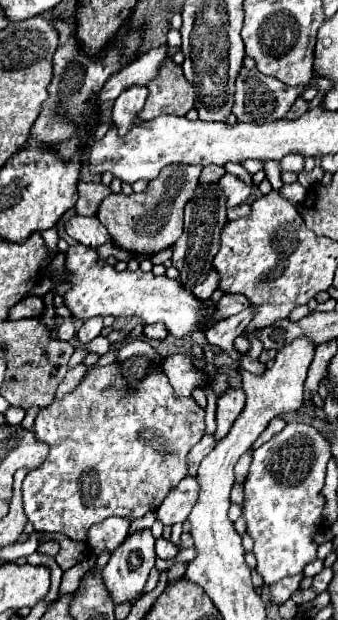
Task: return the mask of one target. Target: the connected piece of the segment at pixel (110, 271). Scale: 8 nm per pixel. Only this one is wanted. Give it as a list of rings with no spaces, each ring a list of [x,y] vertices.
[[[74,245],[66,251],[66,267],[70,271],[68,283],[72,289],[64,295],[66,307],[72,315],[80,319],[90,317],[138,317],[144,323],[164,323],[174,337],[186,337],[194,331],[208,331],[212,325],[218,323],[216,313],[218,307],[212,299],[198,299],[192,289],[182,287],[178,279],[168,279],[166,275],[156,277],[152,271],[116,271],[114,267],[106,265],[104,259],[96,255],[92,247]]]

